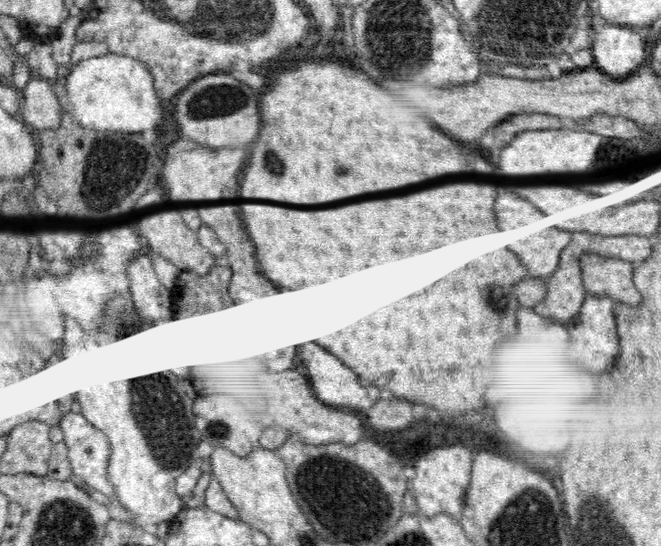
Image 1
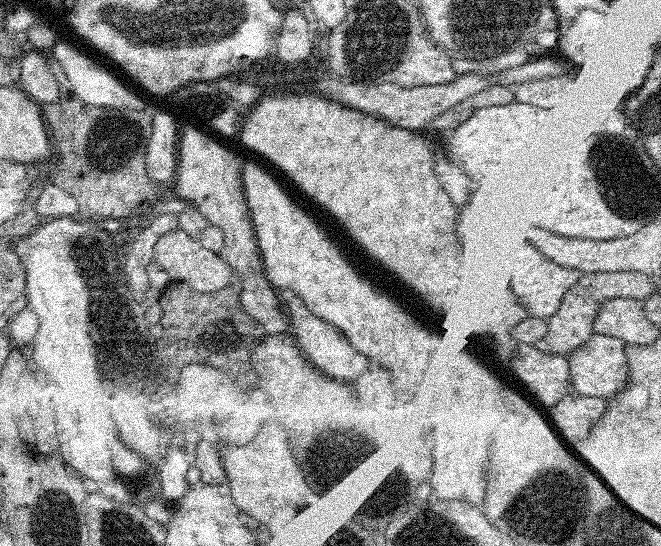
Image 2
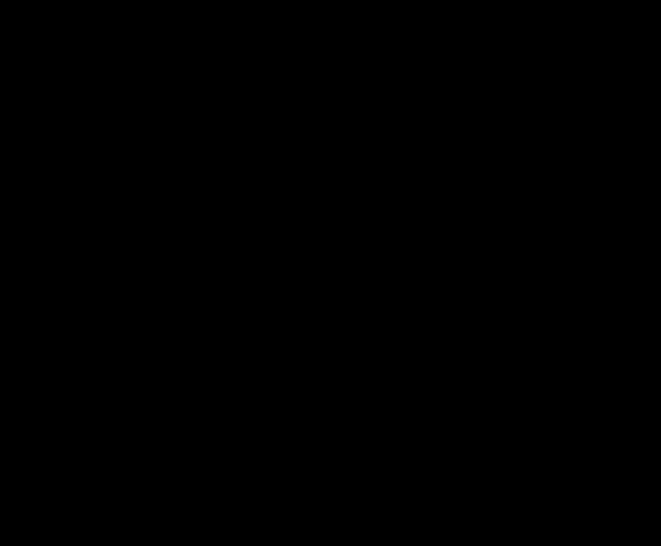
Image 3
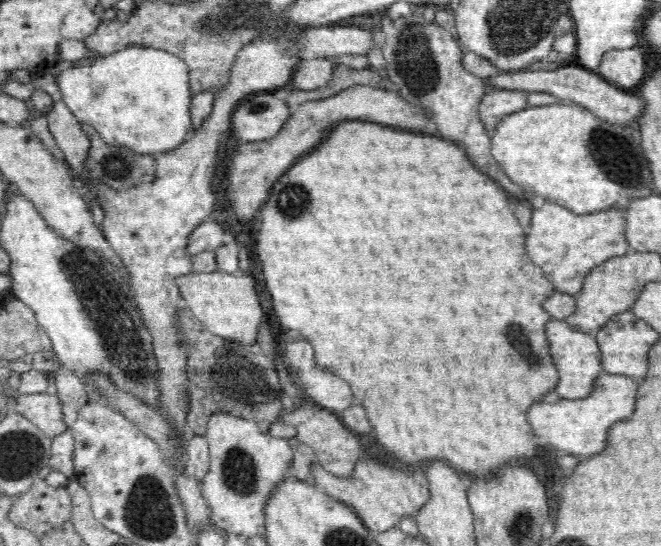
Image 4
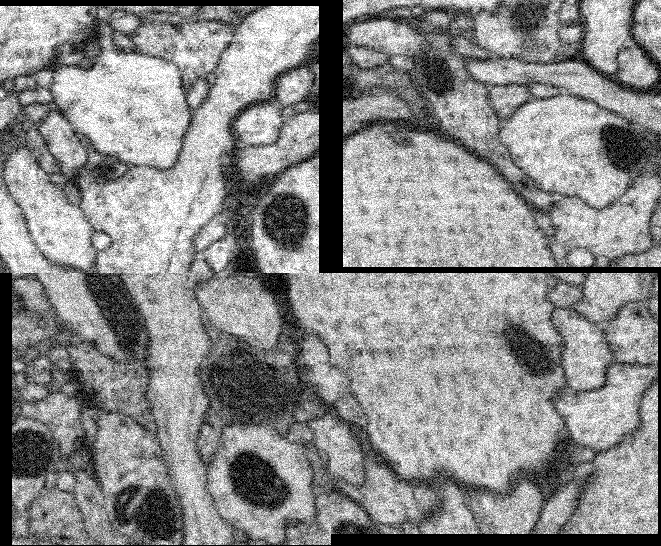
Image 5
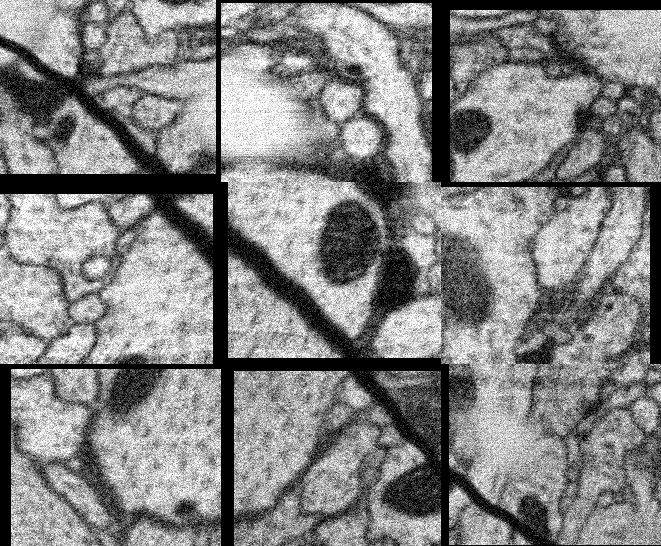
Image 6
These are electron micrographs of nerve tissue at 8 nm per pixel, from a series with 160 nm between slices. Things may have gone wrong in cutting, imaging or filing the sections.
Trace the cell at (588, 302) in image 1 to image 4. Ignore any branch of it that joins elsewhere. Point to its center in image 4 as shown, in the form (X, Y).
(625, 340)

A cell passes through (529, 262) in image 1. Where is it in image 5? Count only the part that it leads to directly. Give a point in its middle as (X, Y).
(623, 229)

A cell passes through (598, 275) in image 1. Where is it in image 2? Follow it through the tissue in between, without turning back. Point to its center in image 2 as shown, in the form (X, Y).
(626, 318)

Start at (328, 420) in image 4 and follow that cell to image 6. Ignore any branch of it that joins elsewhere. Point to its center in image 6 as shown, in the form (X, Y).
(330, 487)

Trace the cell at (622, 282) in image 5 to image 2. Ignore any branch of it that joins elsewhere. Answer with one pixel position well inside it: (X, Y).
(570, 327)

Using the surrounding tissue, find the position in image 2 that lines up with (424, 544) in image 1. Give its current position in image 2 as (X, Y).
(435, 514)

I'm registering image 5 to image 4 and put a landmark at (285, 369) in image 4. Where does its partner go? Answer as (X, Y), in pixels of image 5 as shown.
(297, 367)

